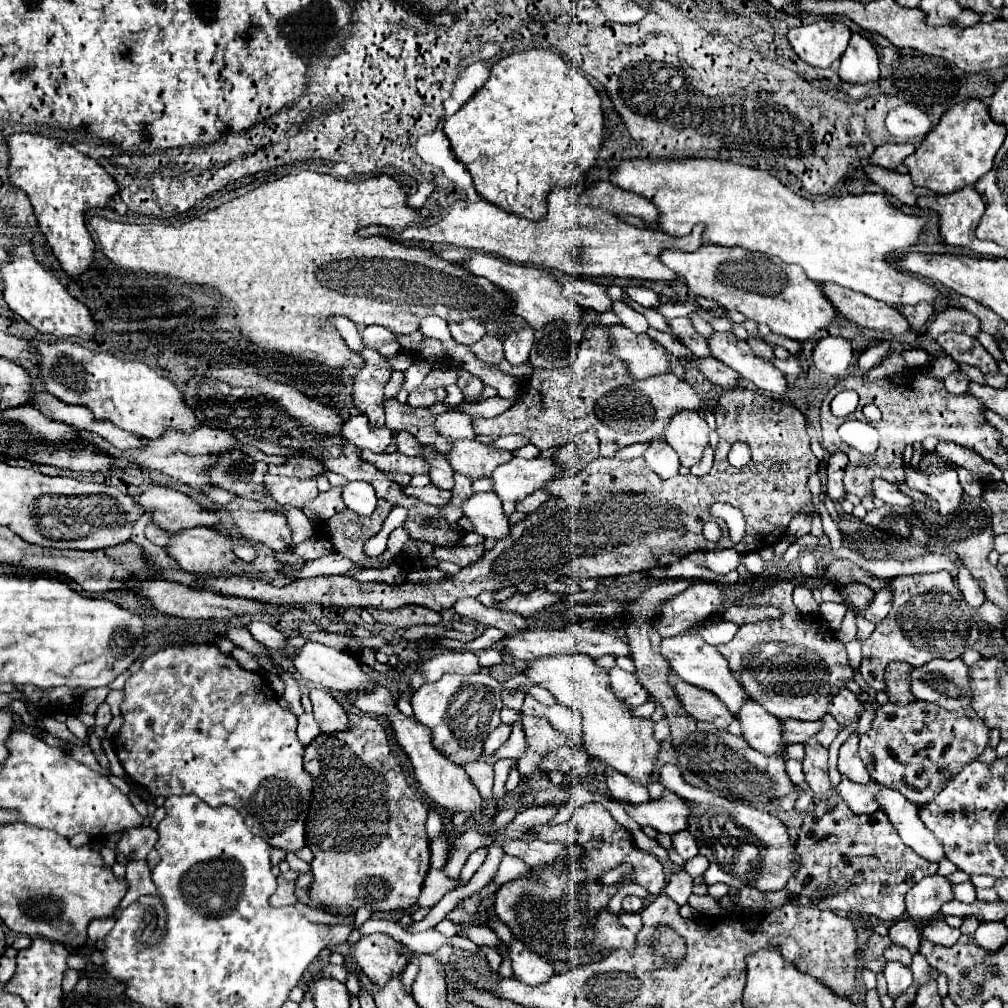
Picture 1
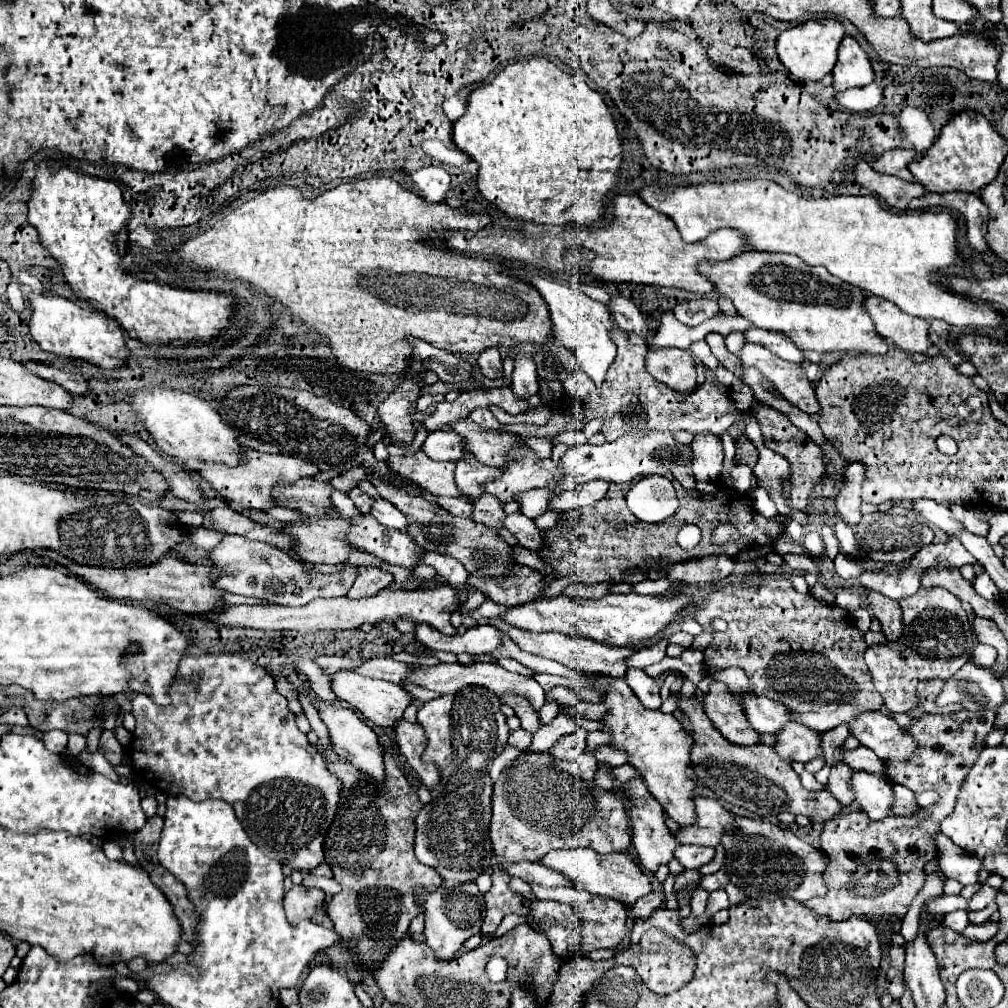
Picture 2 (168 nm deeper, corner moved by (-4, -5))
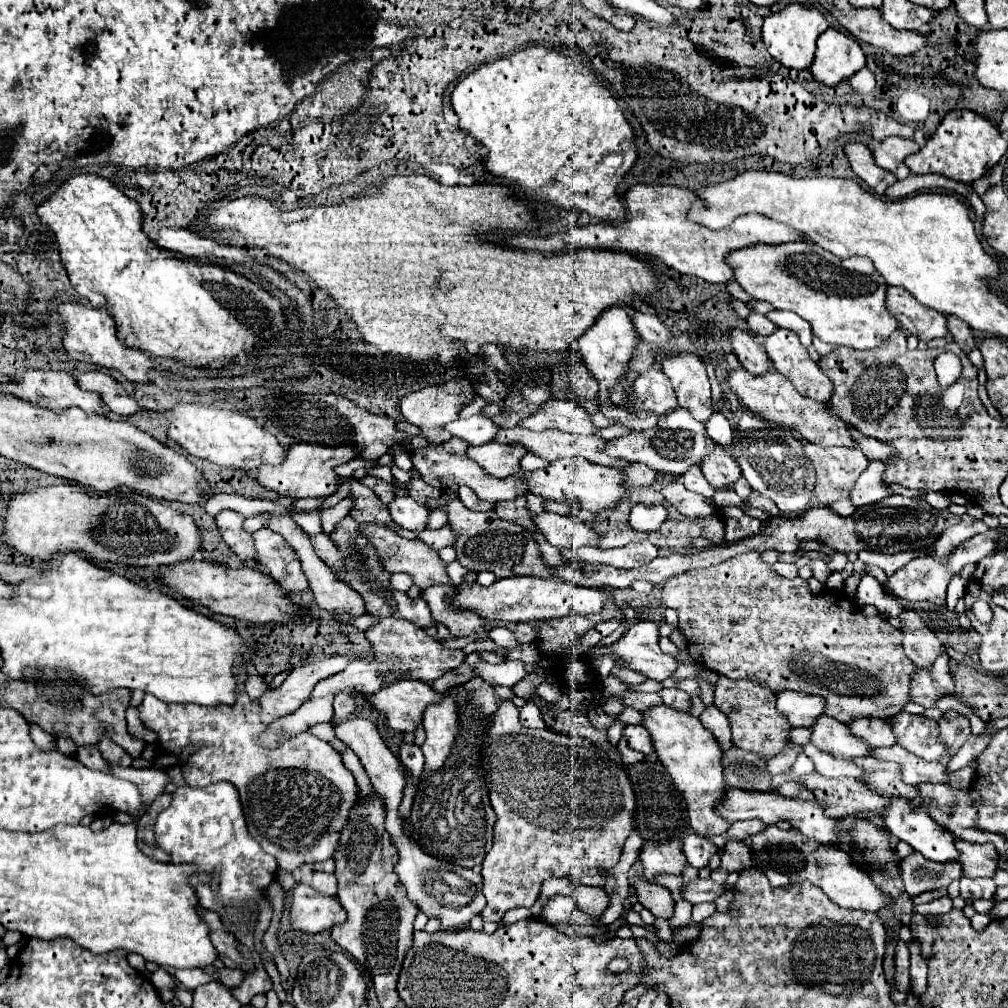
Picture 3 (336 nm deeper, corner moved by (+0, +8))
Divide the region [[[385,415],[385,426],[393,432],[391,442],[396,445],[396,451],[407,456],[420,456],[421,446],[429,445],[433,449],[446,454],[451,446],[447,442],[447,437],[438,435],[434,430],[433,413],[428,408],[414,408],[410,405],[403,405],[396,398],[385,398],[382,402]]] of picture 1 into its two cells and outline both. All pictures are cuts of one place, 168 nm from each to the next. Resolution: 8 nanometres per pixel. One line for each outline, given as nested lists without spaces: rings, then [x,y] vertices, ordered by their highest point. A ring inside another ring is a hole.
[[[385,398],[382,408],[384,409],[385,426],[390,431],[411,433],[420,446],[429,445],[443,454],[451,449],[447,437],[438,435],[434,430],[435,416],[428,408],[403,405],[396,398]]]
[[[393,432],[391,442],[396,445],[396,451],[407,456],[420,456],[420,443],[414,439],[411,433],[407,432]]]

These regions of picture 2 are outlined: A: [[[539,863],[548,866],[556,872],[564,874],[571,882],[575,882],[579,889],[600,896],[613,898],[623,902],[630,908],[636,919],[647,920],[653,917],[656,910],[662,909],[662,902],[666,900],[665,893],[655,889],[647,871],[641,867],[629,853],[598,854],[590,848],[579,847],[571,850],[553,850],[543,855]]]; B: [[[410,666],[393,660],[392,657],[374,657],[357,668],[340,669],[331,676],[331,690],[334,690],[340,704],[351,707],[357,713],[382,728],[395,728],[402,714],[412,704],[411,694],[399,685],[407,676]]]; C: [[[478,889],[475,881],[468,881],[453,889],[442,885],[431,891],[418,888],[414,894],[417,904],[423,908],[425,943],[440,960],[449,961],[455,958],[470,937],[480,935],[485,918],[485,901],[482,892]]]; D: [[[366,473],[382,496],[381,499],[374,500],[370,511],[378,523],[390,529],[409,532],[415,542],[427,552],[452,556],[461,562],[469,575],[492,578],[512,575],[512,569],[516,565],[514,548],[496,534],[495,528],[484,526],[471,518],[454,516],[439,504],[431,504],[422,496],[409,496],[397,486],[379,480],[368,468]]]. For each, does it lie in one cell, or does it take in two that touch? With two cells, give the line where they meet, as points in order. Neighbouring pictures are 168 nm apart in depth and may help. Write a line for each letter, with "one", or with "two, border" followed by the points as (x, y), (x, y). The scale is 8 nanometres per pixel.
A: two, border (655, 889), (640, 897), (630, 908)
B: two, border (350, 670), (365, 676), (389, 680), (398, 684)
C: one
D: two, border (381, 498), (383, 497), (393, 503), (412, 520), (406, 530)

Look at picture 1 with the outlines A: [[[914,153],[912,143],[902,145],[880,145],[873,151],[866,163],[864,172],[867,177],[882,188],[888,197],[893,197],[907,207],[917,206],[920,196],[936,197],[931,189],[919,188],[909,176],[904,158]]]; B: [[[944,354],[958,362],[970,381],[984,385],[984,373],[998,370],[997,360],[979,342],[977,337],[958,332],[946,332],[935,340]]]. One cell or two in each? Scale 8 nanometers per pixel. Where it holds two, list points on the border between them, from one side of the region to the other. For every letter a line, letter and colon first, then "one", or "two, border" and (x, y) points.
A: two, border (867, 162), (888, 168), (908, 174)
B: two, border (958, 363), (966, 362), (977, 367), (983, 373)

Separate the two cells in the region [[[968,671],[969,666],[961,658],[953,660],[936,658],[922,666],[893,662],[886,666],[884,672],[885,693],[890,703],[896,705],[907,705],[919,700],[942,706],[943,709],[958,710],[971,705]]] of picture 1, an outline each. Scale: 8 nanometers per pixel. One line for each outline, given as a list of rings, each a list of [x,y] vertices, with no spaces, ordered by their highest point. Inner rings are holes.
[[[936,658],[922,666],[911,666],[910,692],[915,700],[958,710],[971,705],[969,666],[961,658]]]
[[[893,662],[886,666],[884,672],[885,693],[890,703],[907,705],[907,703],[915,701],[908,682],[910,670],[911,666],[903,662]]]

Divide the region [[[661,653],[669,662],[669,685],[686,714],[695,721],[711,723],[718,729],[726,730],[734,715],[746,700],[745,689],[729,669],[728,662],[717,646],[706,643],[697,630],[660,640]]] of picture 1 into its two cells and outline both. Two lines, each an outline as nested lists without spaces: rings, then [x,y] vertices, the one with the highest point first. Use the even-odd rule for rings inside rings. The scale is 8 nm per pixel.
[[[697,630],[674,637],[661,638],[660,645],[663,657],[669,662],[670,670],[677,673],[686,683],[714,693],[715,697],[727,705],[733,715],[736,715],[745,701],[749,700],[745,689],[729,669],[726,658],[719,653],[717,646],[706,643]]]
[[[672,670],[669,672],[669,685],[674,694],[677,694],[678,702],[682,704],[686,714],[690,714],[695,721],[711,723],[718,729],[726,730],[734,720],[727,705],[715,697],[714,693],[686,683]]]

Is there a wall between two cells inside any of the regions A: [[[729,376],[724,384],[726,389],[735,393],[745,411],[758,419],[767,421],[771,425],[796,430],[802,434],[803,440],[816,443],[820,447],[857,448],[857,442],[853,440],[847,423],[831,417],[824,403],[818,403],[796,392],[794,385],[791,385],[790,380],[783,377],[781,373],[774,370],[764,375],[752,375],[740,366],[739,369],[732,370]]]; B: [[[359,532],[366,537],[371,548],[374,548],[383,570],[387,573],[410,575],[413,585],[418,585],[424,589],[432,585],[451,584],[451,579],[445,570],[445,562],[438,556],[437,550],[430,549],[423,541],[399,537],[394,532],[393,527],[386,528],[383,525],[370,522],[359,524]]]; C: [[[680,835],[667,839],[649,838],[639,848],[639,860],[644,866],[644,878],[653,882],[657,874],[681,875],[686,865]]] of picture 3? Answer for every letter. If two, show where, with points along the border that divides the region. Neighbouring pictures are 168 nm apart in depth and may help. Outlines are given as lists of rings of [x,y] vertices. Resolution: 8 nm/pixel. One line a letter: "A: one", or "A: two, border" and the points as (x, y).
A: one
B: one
C: one

